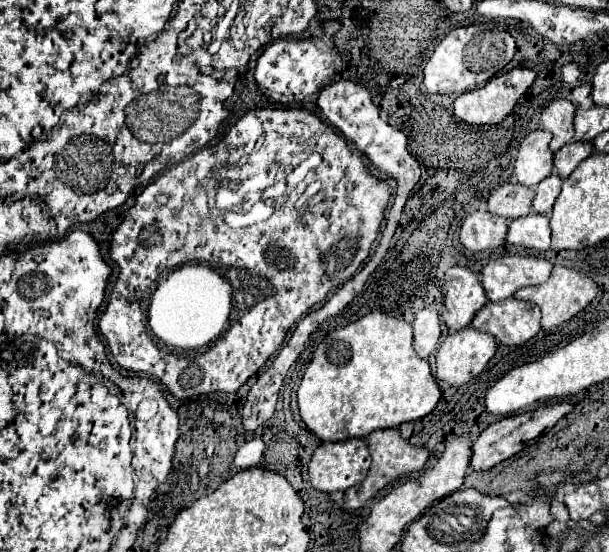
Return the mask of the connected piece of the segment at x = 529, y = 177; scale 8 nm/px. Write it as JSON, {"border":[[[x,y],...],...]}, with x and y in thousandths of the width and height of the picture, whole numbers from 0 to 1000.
{"border":[[[877,237],[857,255],[844,303],[844,324],[854,335],[880,339],[906,313],[906,277],[900,270],[903,252],[906,245],[900,237]]]}

